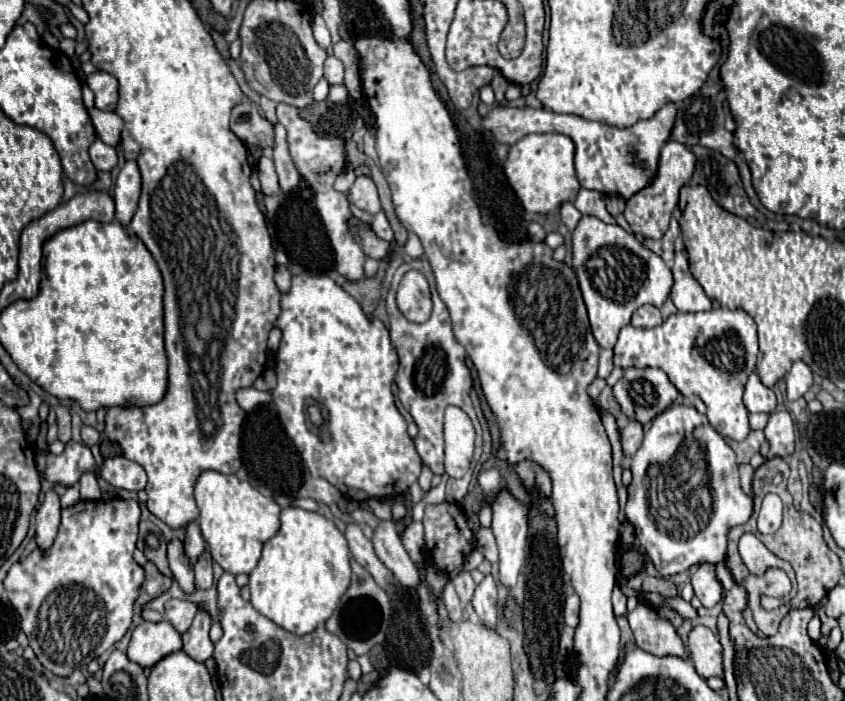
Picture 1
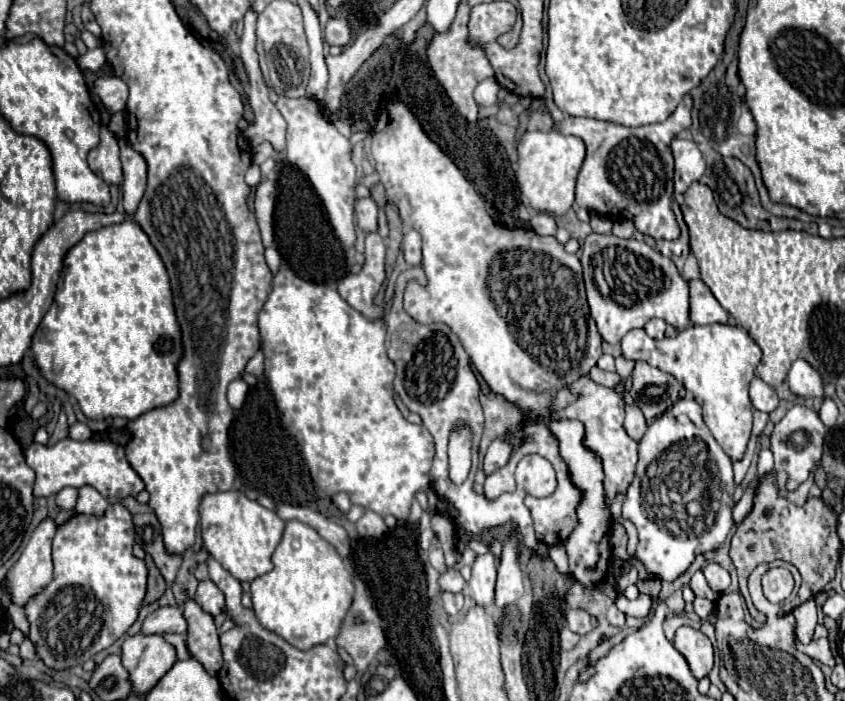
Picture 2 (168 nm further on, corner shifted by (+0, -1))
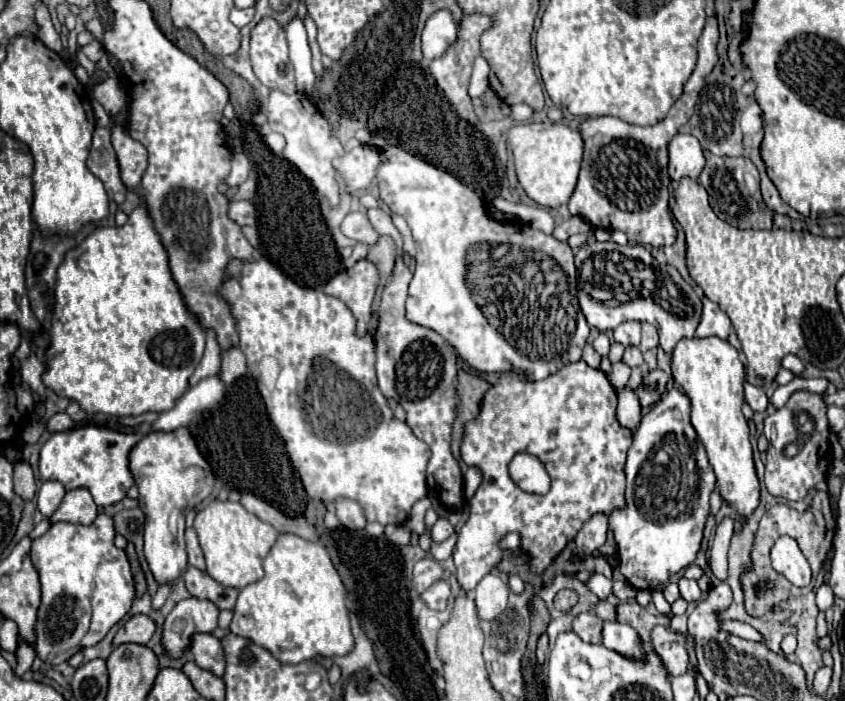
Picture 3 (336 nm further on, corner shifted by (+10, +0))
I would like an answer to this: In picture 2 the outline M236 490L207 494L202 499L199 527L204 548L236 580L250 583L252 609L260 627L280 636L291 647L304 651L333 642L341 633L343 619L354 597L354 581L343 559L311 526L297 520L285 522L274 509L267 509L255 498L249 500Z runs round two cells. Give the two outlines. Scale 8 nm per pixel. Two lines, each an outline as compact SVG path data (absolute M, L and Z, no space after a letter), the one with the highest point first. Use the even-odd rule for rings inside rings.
M236 490L205 495L199 507L199 527L208 554L240 583L251 583L273 570L272 557L281 542L286 522L275 514L274 509L267 509L255 498L249 500Z
M291 520L272 561L273 570L250 583L252 609L260 627L304 651L337 639L353 601L354 581L335 548L311 526Z

